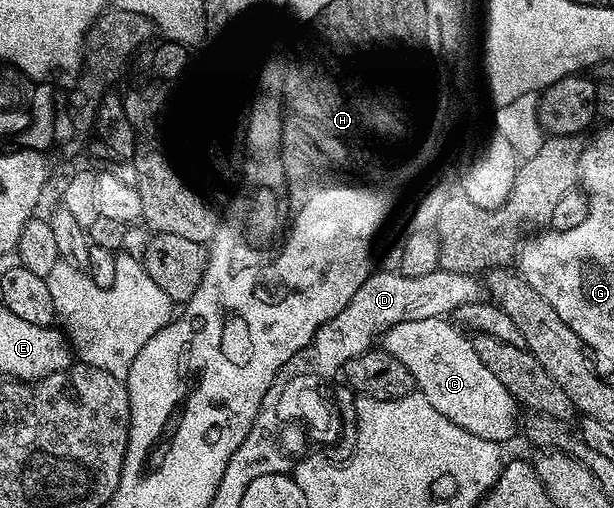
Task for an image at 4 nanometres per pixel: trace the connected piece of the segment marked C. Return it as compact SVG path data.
M431 319L425 321L403 322L389 329L382 337L382 351L389 353L409 374L413 374L416 389L425 398L429 398L429 406L437 410L445 418L449 418L457 426L461 426L469 434L477 434L477 438L504 442L515 432L515 408L517 401L508 388L503 385L501 378L477 358L477 350L470 339L466 340L446 319Z

